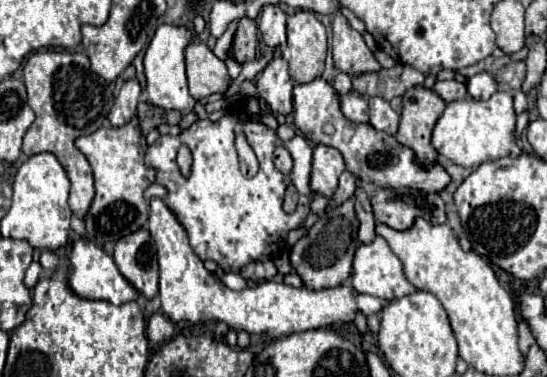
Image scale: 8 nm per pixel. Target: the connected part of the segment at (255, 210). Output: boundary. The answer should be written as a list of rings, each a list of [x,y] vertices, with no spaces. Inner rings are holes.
[[[222,116],[222,120],[218,120],[218,122],[212,122],[208,119],[198,120],[192,126],[183,129],[178,136],[160,136],[148,148],[148,154],[146,154],[146,166],[156,168],[156,172],[158,172],[156,182],[168,188],[166,204],[176,212],[178,220],[184,224],[184,228],[188,232],[188,238],[190,238],[190,244],[192,244],[192,250],[202,260],[214,260],[226,272],[230,272],[230,270],[238,272],[240,266],[258,260],[270,244],[276,244],[278,240],[284,240],[290,230],[300,228],[304,224],[308,212],[310,212],[308,202],[310,202],[310,194],[312,194],[308,182],[310,182],[313,148],[306,138],[301,134],[296,134],[292,138],[294,147],[288,148],[288,150],[290,150],[292,160],[294,160],[294,170],[292,170],[290,176],[284,176],[280,170],[276,170],[276,166],[272,162],[274,148],[280,144],[280,138],[276,136],[276,132],[272,132],[262,122],[254,122],[254,120],[242,122],[240,128],[246,134],[246,140],[252,146],[252,150],[254,150],[254,154],[260,162],[260,170],[254,178],[244,178],[242,172],[240,172],[238,154],[234,152],[234,116]],[[181,145],[188,146],[190,152],[192,152],[192,170],[190,170],[188,178],[184,178],[180,174],[180,168],[178,168],[176,162],[177,151]],[[288,182],[292,182],[298,188],[298,196],[300,196],[296,212],[292,212],[292,214],[286,214],[282,210],[282,196],[284,196],[284,190],[286,190]]]

